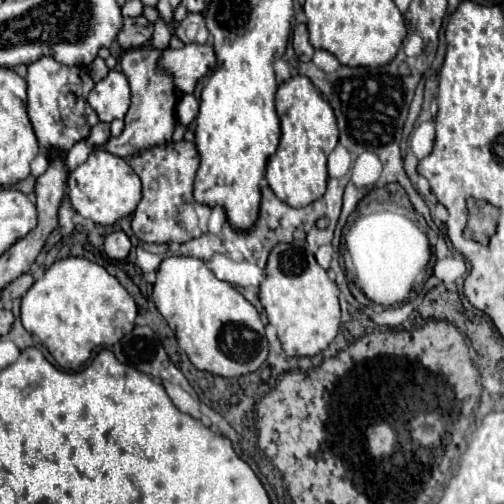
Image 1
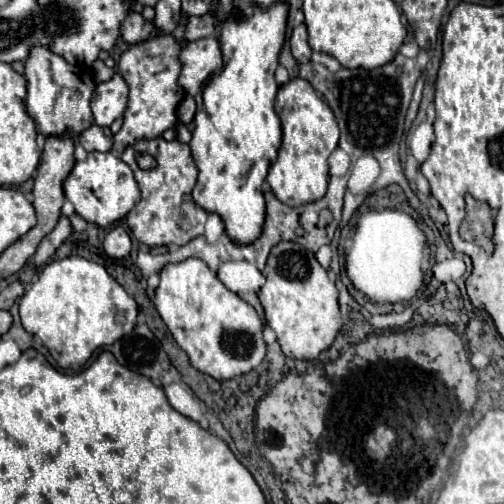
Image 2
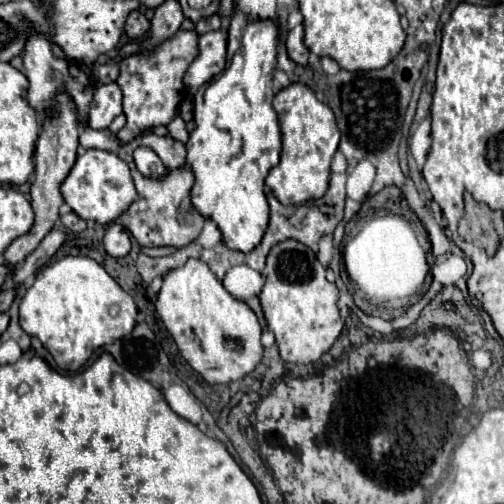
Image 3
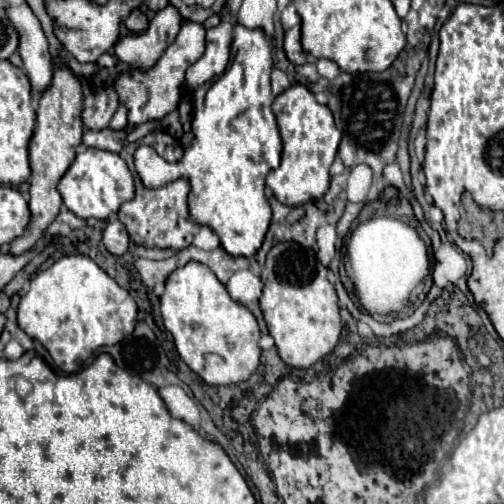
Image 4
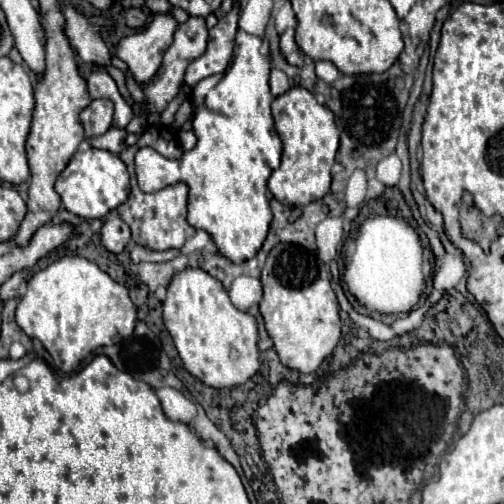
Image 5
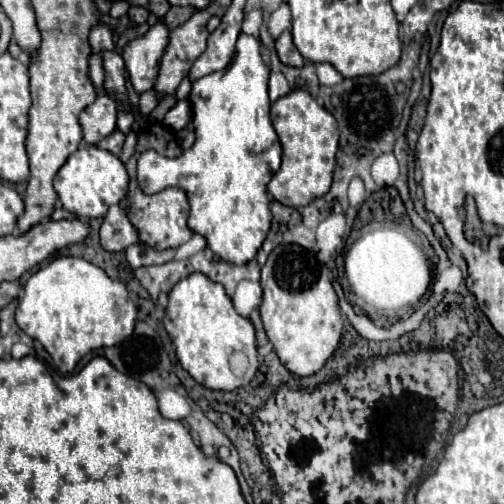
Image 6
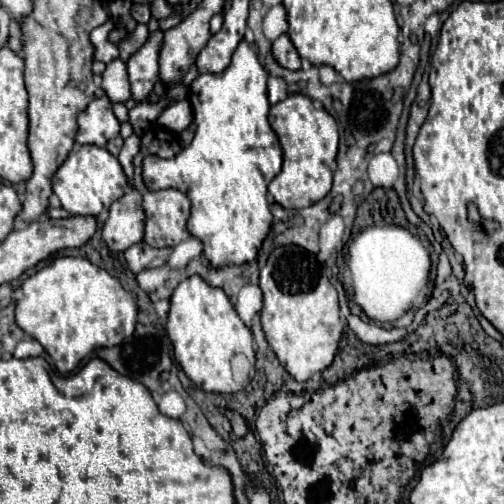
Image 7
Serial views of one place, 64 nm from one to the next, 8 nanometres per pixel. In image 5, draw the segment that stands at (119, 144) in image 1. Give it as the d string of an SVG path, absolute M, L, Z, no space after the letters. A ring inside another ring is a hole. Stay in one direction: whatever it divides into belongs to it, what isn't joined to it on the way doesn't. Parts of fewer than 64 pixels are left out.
M190 16L184 24L180 24L174 32L174 42L170 44L170 48L164 54L162 60L162 68L158 70L158 74L154 76L154 80L150 80L148 84L142 86L142 90L146 92L146 110L148 112L162 112L166 108L166 104L178 94L182 82L184 82L184 72L188 68L188 64L192 60L196 60L198 56L204 54L208 42L208 28L206 28L206 20L198 18L198 16Z

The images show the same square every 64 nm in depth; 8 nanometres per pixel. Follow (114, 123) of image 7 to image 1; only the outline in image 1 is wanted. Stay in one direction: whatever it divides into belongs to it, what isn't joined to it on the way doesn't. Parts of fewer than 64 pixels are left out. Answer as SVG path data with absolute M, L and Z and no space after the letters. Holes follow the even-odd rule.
M110 70L110 74L90 92L88 104L96 110L100 122L110 124L116 118L124 118L130 104L130 88L128 80L124 80L124 74Z

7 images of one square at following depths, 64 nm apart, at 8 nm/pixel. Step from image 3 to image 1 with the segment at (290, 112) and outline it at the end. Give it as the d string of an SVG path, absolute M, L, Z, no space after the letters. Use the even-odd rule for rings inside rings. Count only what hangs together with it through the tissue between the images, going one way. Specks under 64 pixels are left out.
M294 76L278 86L275 108L282 124L282 138L278 150L270 156L266 166L266 180L272 192L292 208L302 208L326 192L328 170L326 160L339 141L334 112L322 94L312 86L306 76Z

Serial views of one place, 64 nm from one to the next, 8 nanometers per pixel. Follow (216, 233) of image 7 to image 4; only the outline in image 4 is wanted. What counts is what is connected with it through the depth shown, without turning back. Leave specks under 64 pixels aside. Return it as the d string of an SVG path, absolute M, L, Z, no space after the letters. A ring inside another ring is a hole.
M236 24L230 68L216 77L212 85L207 83L194 91L194 110L204 109L206 114L194 114L194 144L186 148L182 160L166 162L150 146L140 146L134 154L136 172L146 188L160 188L178 178L190 182L188 206L192 222L212 228L220 238L220 246L230 256L254 256L262 246L272 218L270 204L264 196L264 180L280 164L282 140L270 110L274 100L270 92L270 70L268 36L262 30L248 30Z

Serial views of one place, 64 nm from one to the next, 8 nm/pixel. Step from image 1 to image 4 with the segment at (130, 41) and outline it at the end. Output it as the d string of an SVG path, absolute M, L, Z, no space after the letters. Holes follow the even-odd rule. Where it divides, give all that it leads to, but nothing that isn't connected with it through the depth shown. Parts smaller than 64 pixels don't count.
M132 10L130 14L128 14L128 18L124 20L124 24L126 24L126 28L130 30L130 32L144 32L146 28L148 28L148 20L146 20L146 16L140 12L140 10Z

